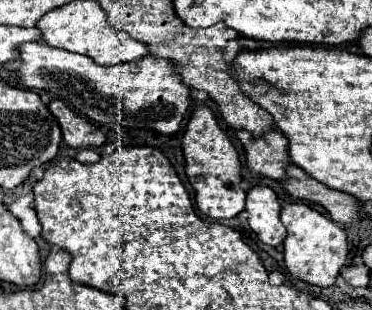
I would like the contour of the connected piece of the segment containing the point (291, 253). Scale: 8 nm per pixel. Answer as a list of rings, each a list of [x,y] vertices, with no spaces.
[[[294,202],[282,208],[280,220],[288,230],[288,236],[284,238],[284,262],[288,272],[320,288],[332,286],[336,282],[336,276],[344,268],[346,256],[348,256],[346,232],[340,226],[336,226],[328,216],[316,212],[314,208],[302,202]]]

